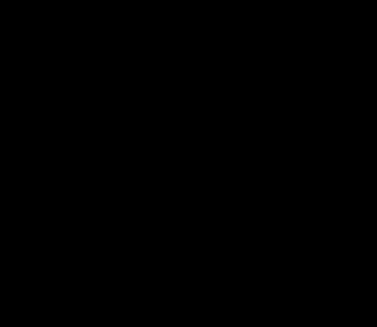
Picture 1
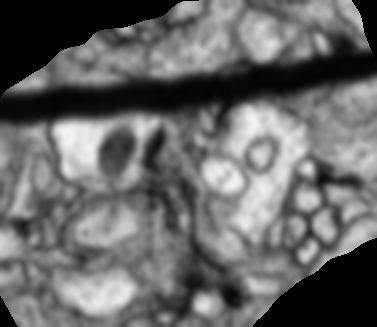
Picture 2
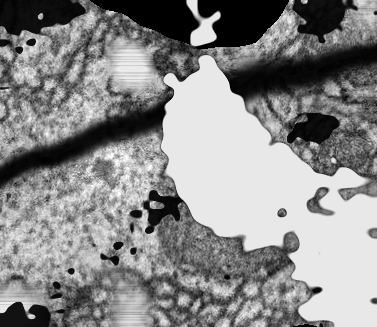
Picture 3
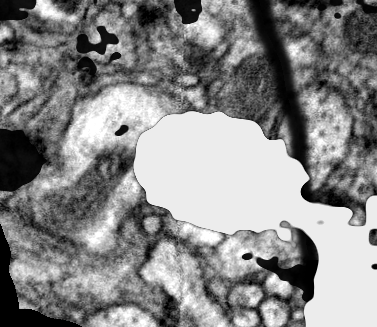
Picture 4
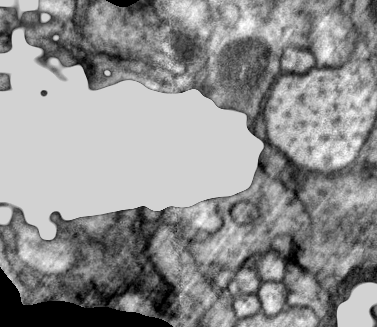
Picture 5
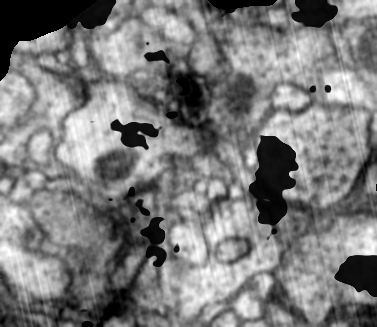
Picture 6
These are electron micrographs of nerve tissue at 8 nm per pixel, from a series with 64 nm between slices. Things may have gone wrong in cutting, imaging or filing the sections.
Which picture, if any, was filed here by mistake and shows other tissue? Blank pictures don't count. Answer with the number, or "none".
3

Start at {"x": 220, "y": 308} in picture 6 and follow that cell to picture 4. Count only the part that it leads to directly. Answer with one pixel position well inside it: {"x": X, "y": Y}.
{"x": 220, "y": 291}

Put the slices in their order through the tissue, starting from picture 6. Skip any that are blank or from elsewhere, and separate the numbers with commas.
6, 2, 5, 4

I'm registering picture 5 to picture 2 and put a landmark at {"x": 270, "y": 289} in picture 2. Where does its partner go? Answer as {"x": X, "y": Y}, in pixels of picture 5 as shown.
{"x": 198, "y": 317}

